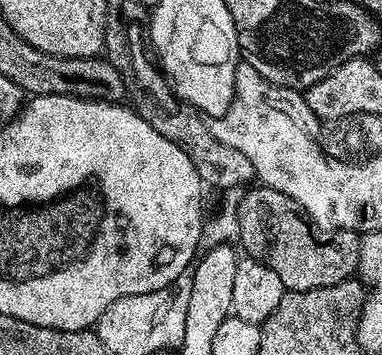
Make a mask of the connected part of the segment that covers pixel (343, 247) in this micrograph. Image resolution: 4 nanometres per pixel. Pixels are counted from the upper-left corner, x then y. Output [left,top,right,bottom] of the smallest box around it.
[235,186,360,292]

